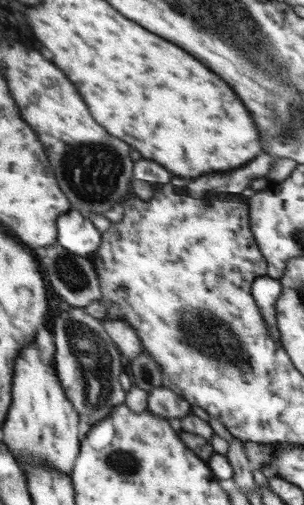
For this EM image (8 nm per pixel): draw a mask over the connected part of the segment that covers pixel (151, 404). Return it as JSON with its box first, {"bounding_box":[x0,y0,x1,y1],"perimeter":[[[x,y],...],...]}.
{"bounding_box":[146,386,193,418],"perimeter":[[[165,386],[153,388],[148,393],[146,410],[153,412],[153,414],[159,412],[161,418],[183,418],[185,414],[193,412],[191,404],[187,404],[186,399],[171,392],[171,389]]]}

